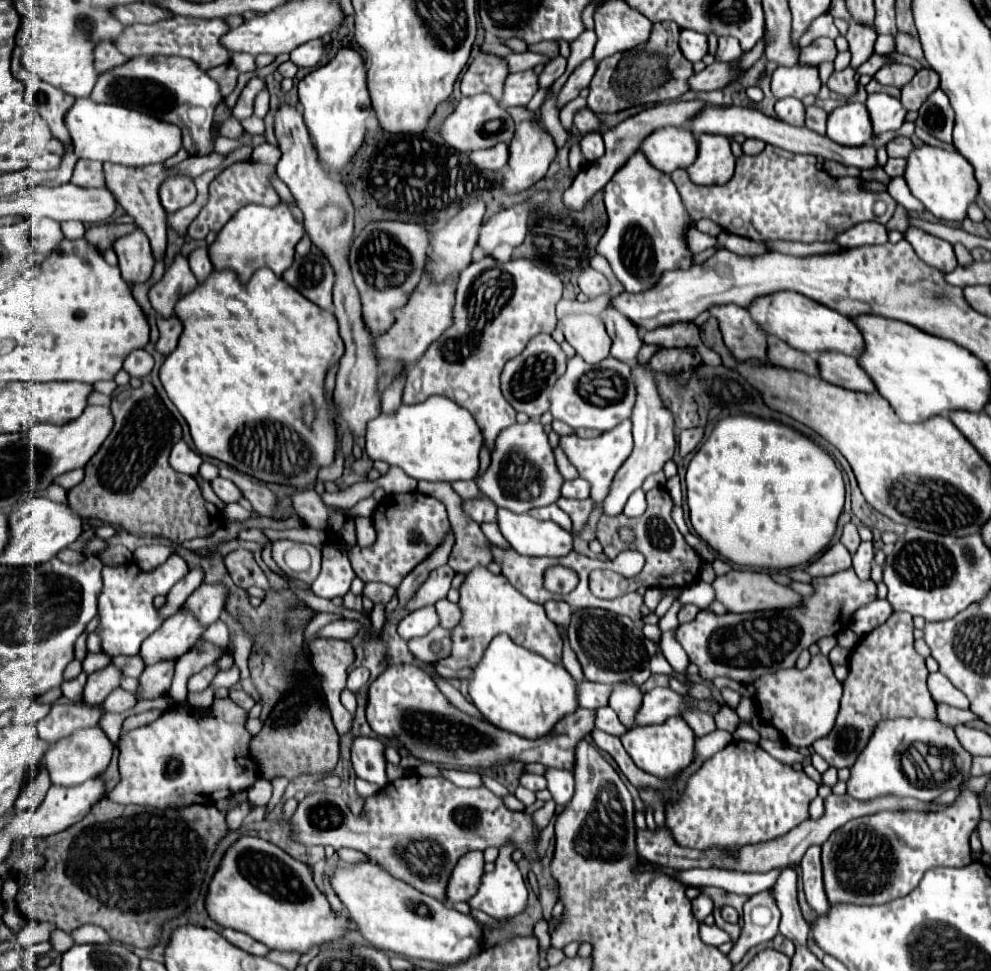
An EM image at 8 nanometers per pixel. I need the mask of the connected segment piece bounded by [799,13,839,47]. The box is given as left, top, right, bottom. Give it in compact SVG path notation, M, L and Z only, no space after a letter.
M827 13L827 15L823 15L823 17L817 17L817 19L809 25L809 29L805 31L805 35L799 39L799 45L805 47L805 45L809 45L811 41L815 41L817 37L831 37L831 39L835 39L837 35L839 35L839 31L837 31L837 27L833 25L833 17Z

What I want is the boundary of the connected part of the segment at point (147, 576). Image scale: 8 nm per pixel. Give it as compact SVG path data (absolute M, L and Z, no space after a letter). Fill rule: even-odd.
M171 555L163 565L153 571L143 571L135 561L109 567L105 565L103 587L99 591L99 627L97 633L101 637L103 653L115 655L137 655L141 643L156 631L163 621L159 609L153 605L157 595L167 595L169 589L187 573L187 563L179 555Z

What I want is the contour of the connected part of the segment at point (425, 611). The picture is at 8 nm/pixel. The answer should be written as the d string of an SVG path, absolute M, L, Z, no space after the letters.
M433 605L421 607L413 613L409 613L397 627L397 633L401 635L403 641L415 639L415 637L425 637L429 631L433 631L439 625L439 615Z

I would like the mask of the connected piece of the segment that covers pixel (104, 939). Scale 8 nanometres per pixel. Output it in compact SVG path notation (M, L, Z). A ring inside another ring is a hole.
M83 925L81 929L75 929L71 933L71 937L75 939L75 943L109 943L113 941L111 935L95 925Z

